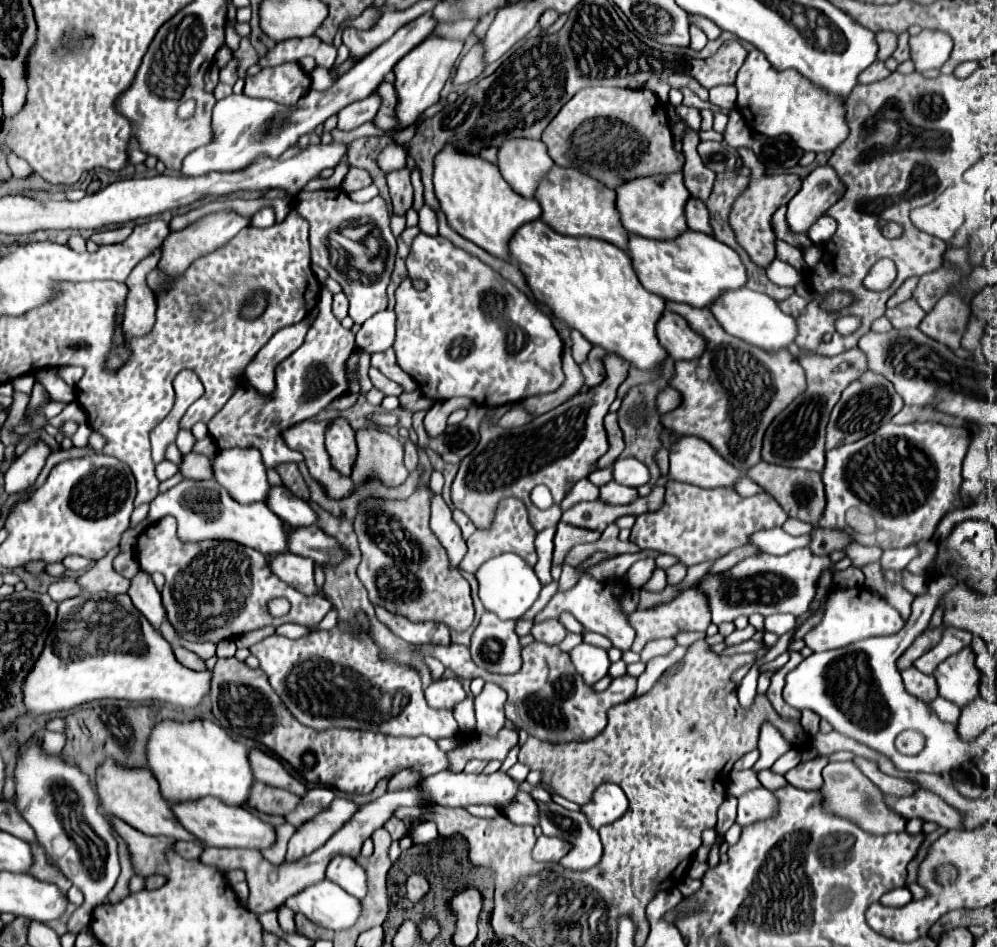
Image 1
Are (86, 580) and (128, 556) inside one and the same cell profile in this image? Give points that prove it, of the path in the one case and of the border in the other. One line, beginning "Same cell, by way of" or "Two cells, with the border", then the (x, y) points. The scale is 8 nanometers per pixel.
Two cells, with the border (121, 551), (121, 553), (114, 559), (114, 569), (118, 573), (120, 573), (120, 575), (123, 575), (126, 579), (131, 580)

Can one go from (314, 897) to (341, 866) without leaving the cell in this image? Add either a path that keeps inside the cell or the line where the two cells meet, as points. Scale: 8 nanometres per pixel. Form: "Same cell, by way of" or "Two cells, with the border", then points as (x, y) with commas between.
Two cells, with the border (326, 879), (336, 883), (336, 885), (342, 887), (344, 891), (353, 895), (356, 899), (361, 900)

